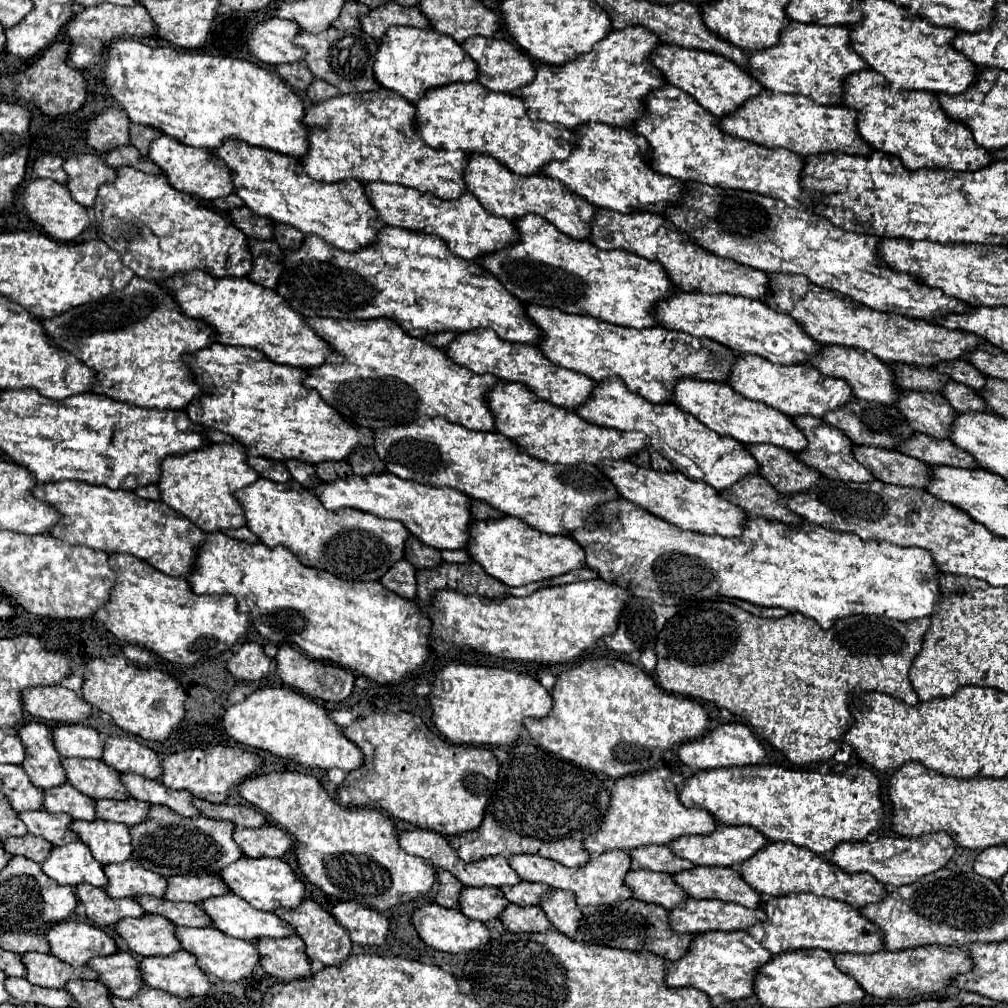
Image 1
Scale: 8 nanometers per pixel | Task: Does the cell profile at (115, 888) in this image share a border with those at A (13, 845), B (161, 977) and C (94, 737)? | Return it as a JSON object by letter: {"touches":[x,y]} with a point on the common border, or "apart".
{"A":"apart","B":"apart","C":"apart"}

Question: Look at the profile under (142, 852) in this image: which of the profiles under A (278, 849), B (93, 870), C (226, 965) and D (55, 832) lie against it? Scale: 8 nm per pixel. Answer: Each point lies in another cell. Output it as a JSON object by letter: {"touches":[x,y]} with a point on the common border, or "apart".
{"A":{"touches":[237,843]},"B":"apart","C":"apart","D":"apart"}

